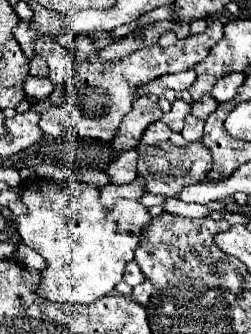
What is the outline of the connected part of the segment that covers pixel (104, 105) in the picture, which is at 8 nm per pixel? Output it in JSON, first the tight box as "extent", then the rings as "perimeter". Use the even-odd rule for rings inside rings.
{"extent":[40,19,222,141],"perimeter":[[[218,19],[210,21],[206,31],[200,35],[190,35],[188,39],[178,39],[174,47],[162,49],[160,45],[142,47],[140,51],[118,59],[118,63],[104,63],[96,57],[96,47],[90,39],[76,39],[76,55],[74,55],[74,75],[66,79],[62,99],[82,99],[74,105],[60,105],[56,109],[48,109],[40,117],[40,127],[46,135],[64,137],[64,139],[92,139],[92,141],[112,141],[122,117],[132,109],[134,91],[166,73],[188,71],[196,63],[200,63],[210,49],[222,39],[222,23]],[[102,71],[102,75],[98,75]],[[88,99],[94,99],[88,101]]]}

